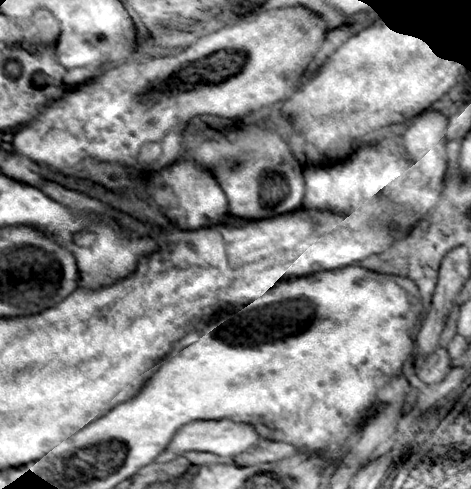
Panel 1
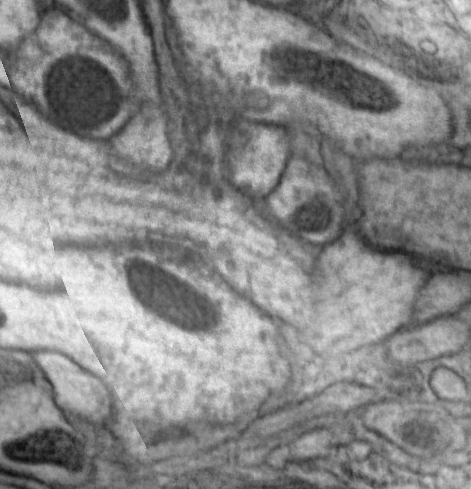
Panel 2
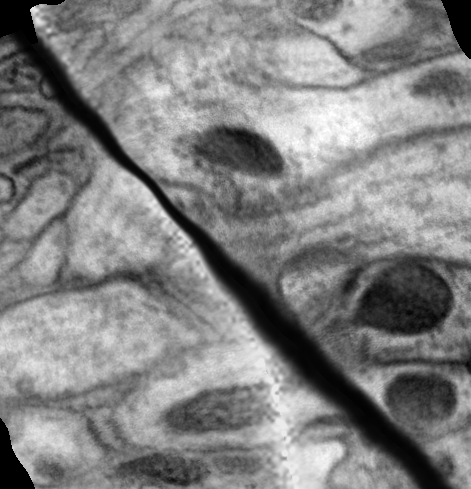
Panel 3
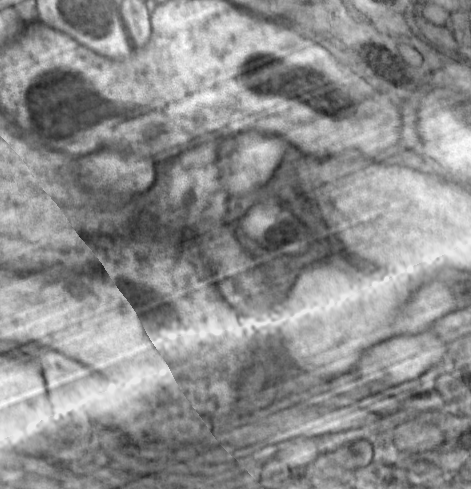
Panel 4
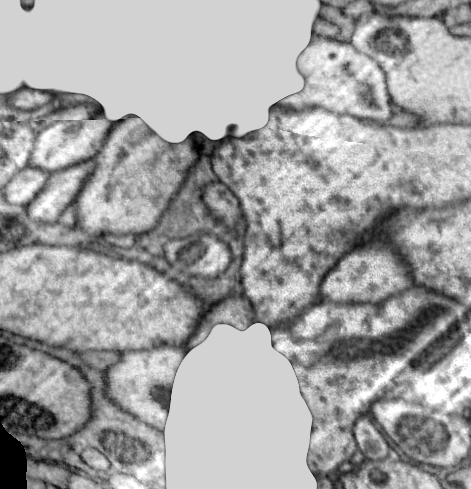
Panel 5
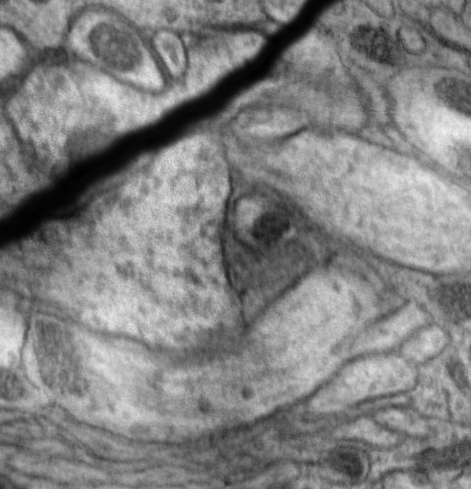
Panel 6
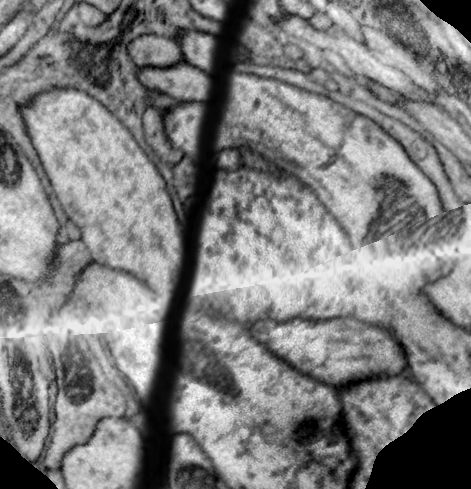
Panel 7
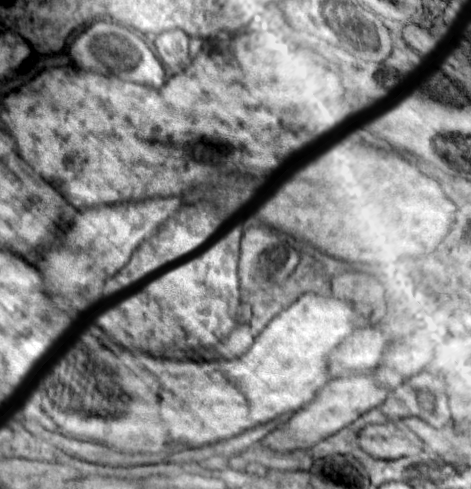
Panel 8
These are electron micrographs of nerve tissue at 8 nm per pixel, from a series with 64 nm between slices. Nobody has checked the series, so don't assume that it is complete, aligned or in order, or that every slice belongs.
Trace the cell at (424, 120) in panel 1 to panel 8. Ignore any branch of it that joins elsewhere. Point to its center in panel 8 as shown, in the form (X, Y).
(358, 354)

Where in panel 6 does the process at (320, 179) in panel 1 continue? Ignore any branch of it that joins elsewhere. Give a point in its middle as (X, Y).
(125, 388)

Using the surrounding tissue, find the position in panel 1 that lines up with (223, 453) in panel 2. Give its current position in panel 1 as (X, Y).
(416, 393)

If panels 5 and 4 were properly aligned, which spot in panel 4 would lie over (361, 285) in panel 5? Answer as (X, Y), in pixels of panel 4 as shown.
(113, 172)

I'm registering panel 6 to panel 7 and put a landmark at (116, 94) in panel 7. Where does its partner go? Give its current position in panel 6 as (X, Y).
(418, 288)

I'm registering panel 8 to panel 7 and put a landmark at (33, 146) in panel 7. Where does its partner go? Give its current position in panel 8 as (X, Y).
(448, 184)

